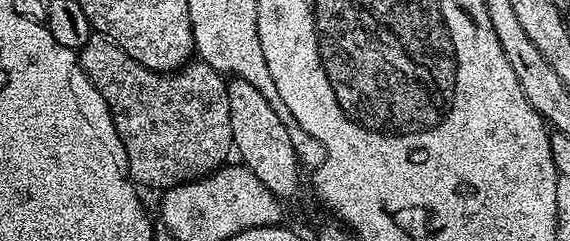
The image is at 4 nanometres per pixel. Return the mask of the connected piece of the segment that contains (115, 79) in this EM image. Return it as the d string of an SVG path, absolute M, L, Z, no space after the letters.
M97 32L86 39L78 56L84 74L94 83L110 111L118 139L122 139L122 147L126 147L128 176L137 186L163 191L173 185L206 178L229 160L234 146L230 131L228 81L217 69L202 60L193 59L174 73L159 73L142 67L142 63L130 59L130 55L126 55L126 51L119 49L109 37Z

